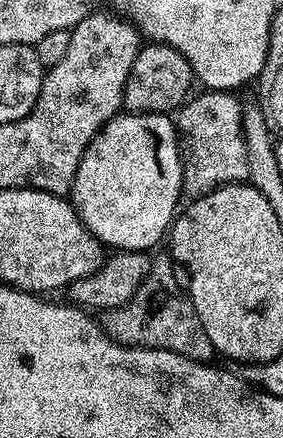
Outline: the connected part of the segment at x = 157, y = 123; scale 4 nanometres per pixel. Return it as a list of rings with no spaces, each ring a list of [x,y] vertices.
[[[119,113],[108,120],[92,137],[74,183],[70,186],[69,200],[80,221],[107,248],[120,251],[149,252],[158,242],[167,238],[170,225],[179,210],[178,198],[183,198],[182,152],[178,150],[178,128],[169,114]]]

